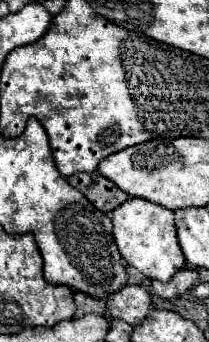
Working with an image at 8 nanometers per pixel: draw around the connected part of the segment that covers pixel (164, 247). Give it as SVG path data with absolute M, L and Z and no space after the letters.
M134 197L120 205L116 211L112 211L110 217L114 223L114 239L122 257L148 279L158 279L166 283L172 279L176 271L180 271L186 265L186 259L176 239L174 211L154 205L146 199Z

